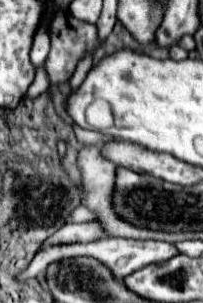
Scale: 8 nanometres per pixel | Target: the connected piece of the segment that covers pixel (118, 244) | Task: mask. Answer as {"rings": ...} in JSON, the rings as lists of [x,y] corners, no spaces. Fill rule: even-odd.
{"rings":[[[101,238],[95,242],[85,242],[85,244],[73,244],[73,246],[53,246],[53,250],[45,250],[45,254],[35,254],[35,258],[31,260],[31,264],[17,276],[17,282],[27,282],[31,278],[37,278],[37,274],[41,274],[49,264],[59,262],[63,258],[73,258],[73,256],[91,256],[97,258],[99,262],[103,262],[113,278],[117,278],[119,282],[129,276],[135,270],[141,270],[149,264],[163,264],[175,256],[179,256],[179,250],[175,248],[175,244],[169,242],[159,242],[159,240],[129,240],[129,238]]]}

